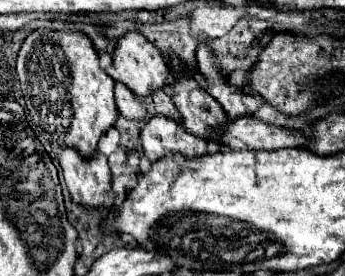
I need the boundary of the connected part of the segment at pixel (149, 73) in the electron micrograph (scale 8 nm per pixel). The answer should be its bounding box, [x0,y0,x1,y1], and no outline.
[106,31,170,95]

